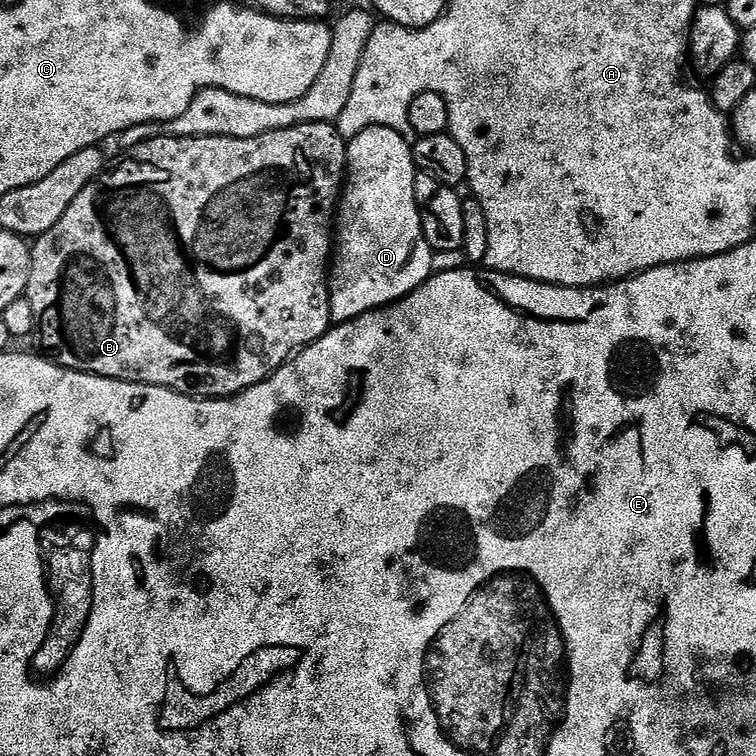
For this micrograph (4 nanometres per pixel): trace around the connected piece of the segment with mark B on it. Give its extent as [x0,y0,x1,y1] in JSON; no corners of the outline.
[26,123,348,398]

